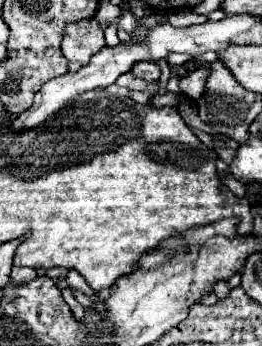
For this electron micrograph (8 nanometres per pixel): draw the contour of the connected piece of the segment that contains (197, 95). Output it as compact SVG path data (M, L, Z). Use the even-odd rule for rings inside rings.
M200 65L196 71L192 71L190 75L180 79L180 91L192 101L202 99L208 75L210 75L210 65Z

